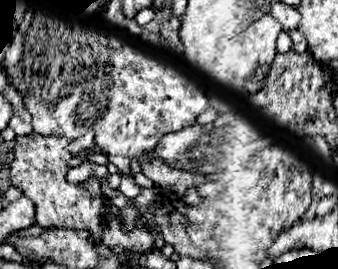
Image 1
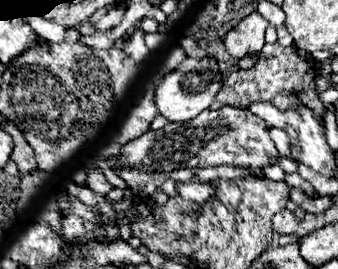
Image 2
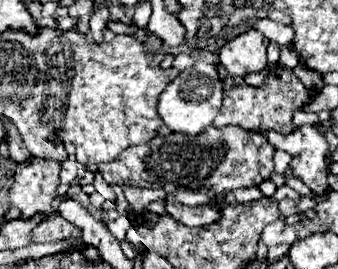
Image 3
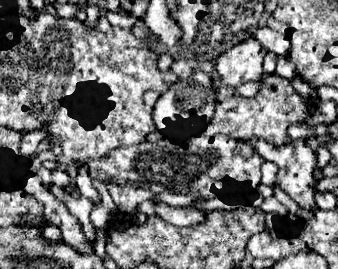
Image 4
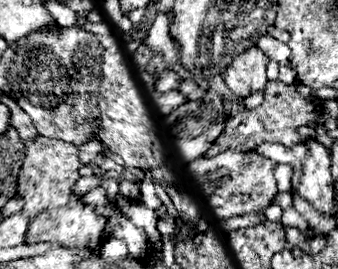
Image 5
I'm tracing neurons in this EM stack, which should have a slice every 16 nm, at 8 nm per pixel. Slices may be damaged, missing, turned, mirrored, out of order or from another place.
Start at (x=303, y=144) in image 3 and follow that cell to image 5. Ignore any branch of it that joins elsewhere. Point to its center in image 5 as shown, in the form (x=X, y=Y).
(x=311, y=159)

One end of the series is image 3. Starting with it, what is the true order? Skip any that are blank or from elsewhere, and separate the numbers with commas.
3, 4, 5, 2, 1

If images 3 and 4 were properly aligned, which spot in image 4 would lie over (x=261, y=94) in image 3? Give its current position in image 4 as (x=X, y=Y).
(x=256, y=106)

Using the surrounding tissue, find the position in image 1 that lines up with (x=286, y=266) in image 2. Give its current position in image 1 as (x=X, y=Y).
(x=321, y=243)

